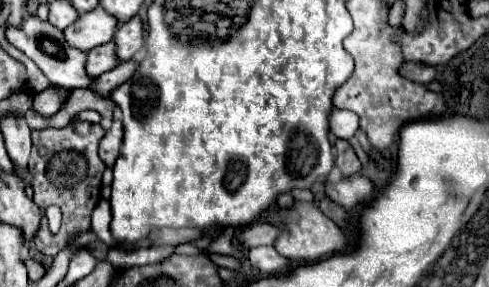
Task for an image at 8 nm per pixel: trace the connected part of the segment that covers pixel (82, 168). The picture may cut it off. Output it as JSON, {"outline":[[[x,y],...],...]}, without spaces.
{"outline":[[[77,121],[63,129],[41,129],[33,131],[33,149],[29,169],[33,175],[33,201],[45,213],[49,205],[57,205],[63,211],[63,225],[59,233],[51,233],[47,227],[47,217],[41,219],[41,227],[35,237],[35,247],[43,255],[55,257],[67,243],[79,235],[79,231],[89,231],[91,213],[101,199],[101,175],[105,163],[97,155],[97,143],[105,135],[99,123]]]}

